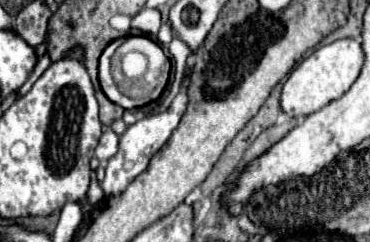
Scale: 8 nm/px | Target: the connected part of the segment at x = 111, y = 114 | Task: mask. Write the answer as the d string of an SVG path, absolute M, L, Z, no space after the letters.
M95 84L95 96L97 96L97 102L99 102L99 116L101 116L101 122L103 122L105 126L109 126L113 120L117 120L117 118L123 116L123 108L117 106L117 104L113 104L113 102L103 94L103 90L101 90L97 84Z

